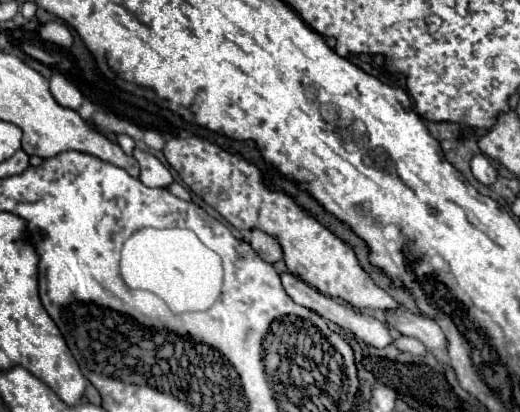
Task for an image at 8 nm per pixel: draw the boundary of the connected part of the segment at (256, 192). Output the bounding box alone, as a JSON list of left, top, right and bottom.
[164,137,398,310]

